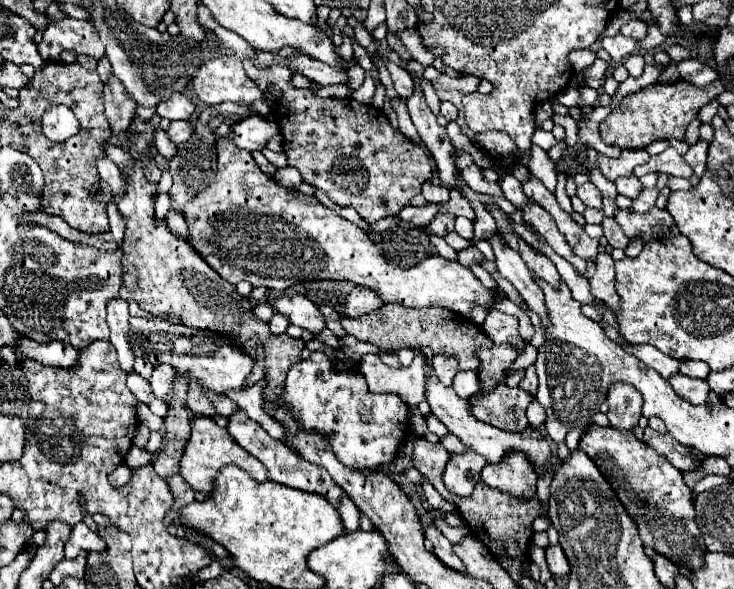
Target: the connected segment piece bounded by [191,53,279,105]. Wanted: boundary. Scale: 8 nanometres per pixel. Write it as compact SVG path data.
M231 53L211 61L205 61L191 81L197 97L207 105L231 103L253 103L253 101L276 101L279 96L265 95L253 79L247 77L243 63Z

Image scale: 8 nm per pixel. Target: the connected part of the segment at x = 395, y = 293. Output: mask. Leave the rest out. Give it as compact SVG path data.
M233 135L217 139L217 157L219 171L215 181L207 187L205 193L199 193L197 199L185 205L183 217L189 227L191 245L203 255L203 259L229 283L249 281L253 287L267 287L285 291L297 281L313 279L331 279L331 281L351 281L359 287L367 287L377 293L383 303L399 303L403 307L427 307L439 305L447 307L463 317L469 317L475 307L491 311L497 297L503 295L501 289L487 289L473 271L461 267L457 261L447 261L439 255L431 255L411 269L401 269L389 265L379 253L377 245L359 229L355 223L343 219L333 209L319 203L313 195L281 187L271 175L265 175L255 163L249 151L235 147Z

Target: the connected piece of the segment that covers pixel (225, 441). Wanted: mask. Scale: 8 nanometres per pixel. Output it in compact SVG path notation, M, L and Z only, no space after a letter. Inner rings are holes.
M193 417L193 425L191 425L191 437L189 437L189 443L187 443L187 449L185 449L185 455L181 459L181 477L187 479L187 483L199 491L199 493L205 493L205 495L211 495L213 493L213 487L215 487L215 479L219 475L219 471L225 467L225 465L237 465L241 467L243 471L247 471L255 481L263 483L267 481L267 467L263 467L263 463L259 459L255 459L253 455L249 455L247 451L243 451L229 435L227 429L219 427L215 423L213 417Z

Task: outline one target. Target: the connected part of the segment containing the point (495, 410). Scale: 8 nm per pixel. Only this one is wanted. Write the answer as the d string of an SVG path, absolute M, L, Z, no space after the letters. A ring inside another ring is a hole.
M497 385L493 391L485 395L471 395L469 397L469 411L479 421L485 421L493 427L507 429L507 431L523 431L529 423L525 417L527 403L531 395L523 389L513 389L507 385Z

